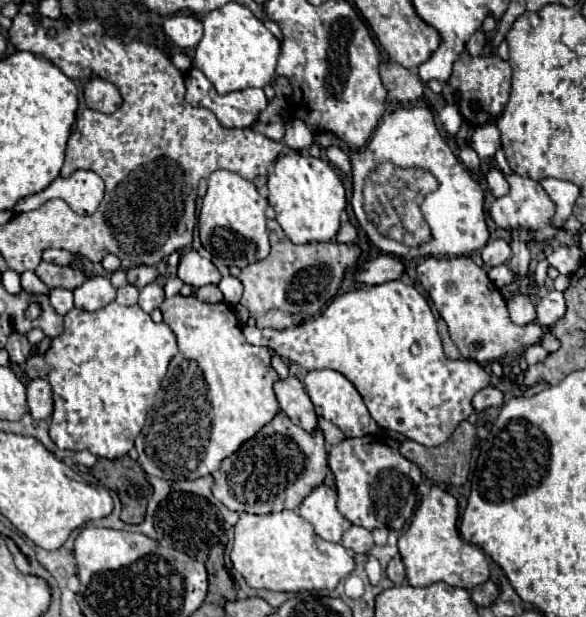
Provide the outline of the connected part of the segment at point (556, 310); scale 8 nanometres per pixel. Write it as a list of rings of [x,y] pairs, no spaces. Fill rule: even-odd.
[[[549,291],[537,305],[537,323],[541,327],[551,327],[565,315],[565,309],[567,305],[563,299],[563,293]]]

